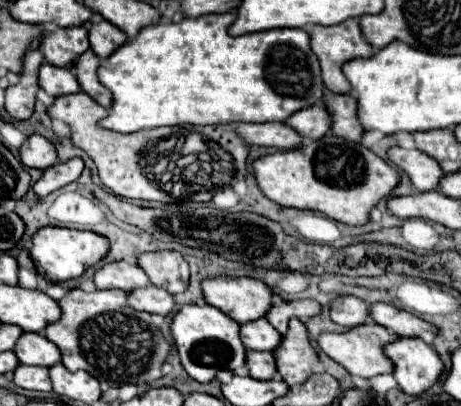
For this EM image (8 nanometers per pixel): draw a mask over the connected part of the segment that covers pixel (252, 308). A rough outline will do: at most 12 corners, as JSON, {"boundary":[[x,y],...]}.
{"boundary":[[213,276],[203,298],[235,322],[263,318],[273,290],[253,278]]}

